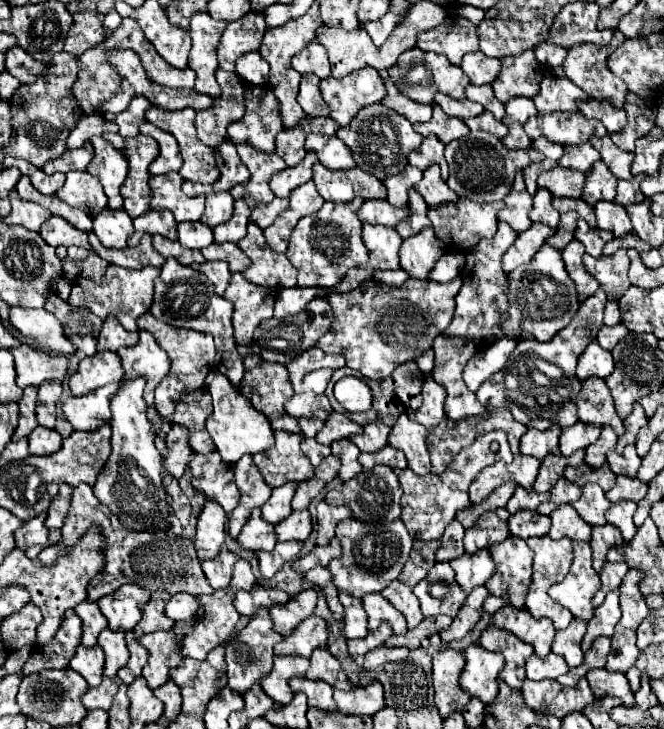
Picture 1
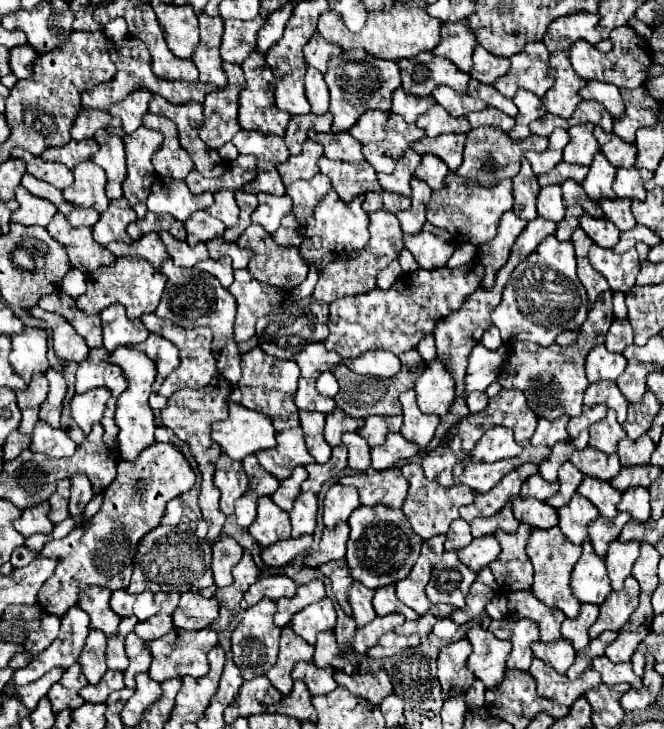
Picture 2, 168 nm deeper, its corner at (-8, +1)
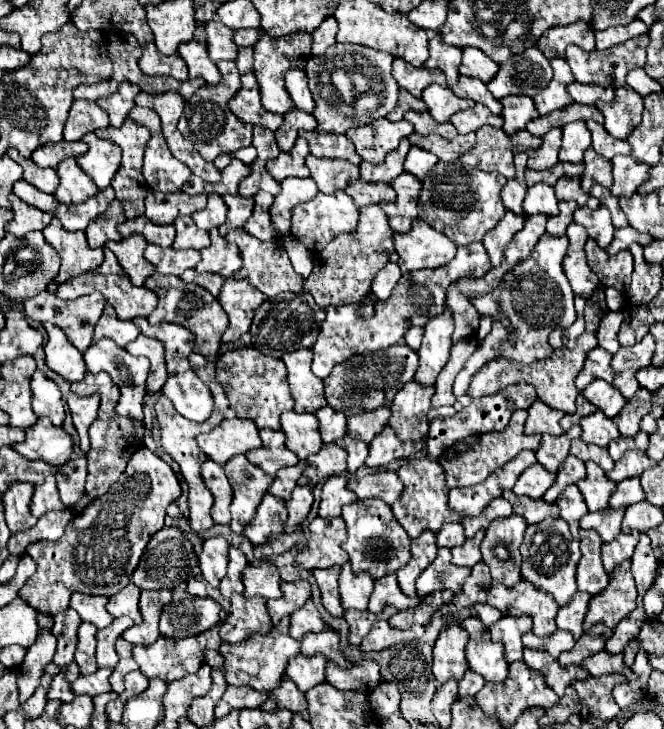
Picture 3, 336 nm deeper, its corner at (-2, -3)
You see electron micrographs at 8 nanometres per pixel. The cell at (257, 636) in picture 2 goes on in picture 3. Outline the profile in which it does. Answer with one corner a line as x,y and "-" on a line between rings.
243,594
231,598
231,614
221,626
221,640
229,644
241,644
253,634
267,634
271,630
271,618
265,606
267,600
247,600

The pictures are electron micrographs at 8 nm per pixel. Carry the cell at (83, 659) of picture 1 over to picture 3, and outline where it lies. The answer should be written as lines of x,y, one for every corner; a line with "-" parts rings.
83,622
79,626
79,644
77,644
77,652
75,652
75,662
79,664
79,670
83,676
89,676
97,670
95,634
97,634
97,628
93,624

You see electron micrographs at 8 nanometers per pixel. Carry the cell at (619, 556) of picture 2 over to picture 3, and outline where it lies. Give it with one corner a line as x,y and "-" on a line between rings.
631,532
631,534
619,534
611,544
603,544
601,546
601,556
603,556
603,566
607,570
607,574
613,574
613,570
629,560
633,556
633,548
639,540
639,532

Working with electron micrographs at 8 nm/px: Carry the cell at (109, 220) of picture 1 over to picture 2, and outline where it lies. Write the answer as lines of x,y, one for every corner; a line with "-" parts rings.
125,198
111,200
109,208
101,214
101,220
93,226
93,236
99,244
107,246
109,242
121,240
121,242
133,242
127,234
127,224
135,220
133,208
129,208
129,202

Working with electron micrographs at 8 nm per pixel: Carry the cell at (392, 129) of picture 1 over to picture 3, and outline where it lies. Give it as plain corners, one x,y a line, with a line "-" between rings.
379,118
373,124
351,128
345,136
355,144
355,152
369,164
383,164
385,156
399,146
403,136
413,134
413,126
407,120
389,122

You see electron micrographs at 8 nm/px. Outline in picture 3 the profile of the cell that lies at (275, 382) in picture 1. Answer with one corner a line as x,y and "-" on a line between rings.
239,348
221,354
217,364
217,380
223,386
231,408
237,412
239,418
251,418
257,428
271,428
279,430
279,416
285,410
293,410
293,400
289,394
287,384
287,368
283,360
265,356
255,348

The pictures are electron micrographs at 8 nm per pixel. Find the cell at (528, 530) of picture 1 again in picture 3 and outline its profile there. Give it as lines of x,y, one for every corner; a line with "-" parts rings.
511,490
503,492
503,498
507,498
513,504
515,514
523,516
527,524
539,524
547,516
559,516
559,508
555,504
547,504
545,500
533,500
529,496
517,496

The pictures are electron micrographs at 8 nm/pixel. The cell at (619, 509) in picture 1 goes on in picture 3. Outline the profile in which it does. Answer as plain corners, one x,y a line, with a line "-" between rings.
635,476
635,480
623,480
623,484
617,484
615,496
611,498
611,508
627,508
643,500
645,500
645,492
639,484
639,478

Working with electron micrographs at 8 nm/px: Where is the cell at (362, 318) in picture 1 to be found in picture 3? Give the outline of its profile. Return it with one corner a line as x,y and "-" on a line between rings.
469,244
463,248
457,248
457,256
451,260
451,264
445,264
443,268
433,270
415,270
407,272
399,278
397,286
391,292
391,298
387,302
379,302
375,306
375,314
371,318
363,316
359,312
359,304
345,304
345,306
327,306
327,318
321,326
319,340
315,342
313,350
313,372
319,378
325,378
331,374
331,370
365,352
385,350
389,346
395,346
403,340
405,332
413,326
425,326
433,316
439,316
445,312
445,296
449,284
453,284
459,278
479,278
485,276
485,272
491,268
487,260
487,252
483,244

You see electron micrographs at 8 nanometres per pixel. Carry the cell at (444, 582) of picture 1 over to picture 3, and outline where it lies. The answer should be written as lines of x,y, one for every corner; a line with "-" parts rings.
439,548
437,558
429,564
429,568
417,580
417,594
421,598
425,598
437,590
451,590
451,592
459,594
469,572
471,572
471,568
451,564
449,548

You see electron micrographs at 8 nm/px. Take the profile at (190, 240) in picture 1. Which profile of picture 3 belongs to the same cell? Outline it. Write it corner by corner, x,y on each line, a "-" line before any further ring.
181,216
179,220
175,220
175,230
177,230
177,236
175,236
175,242
173,242
173,248
177,250
187,250
187,248
195,248
195,250
201,250
205,248
211,240
209,240
209,234
199,230
193,222
191,216

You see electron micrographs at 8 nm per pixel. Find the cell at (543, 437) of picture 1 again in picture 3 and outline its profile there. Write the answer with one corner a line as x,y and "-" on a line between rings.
535,402
531,408
529,408
529,418
525,422
525,434
555,434
559,436
563,430
559,426
559,420
563,418
565,414
559,412
559,410
553,410
553,408
547,408
543,402

